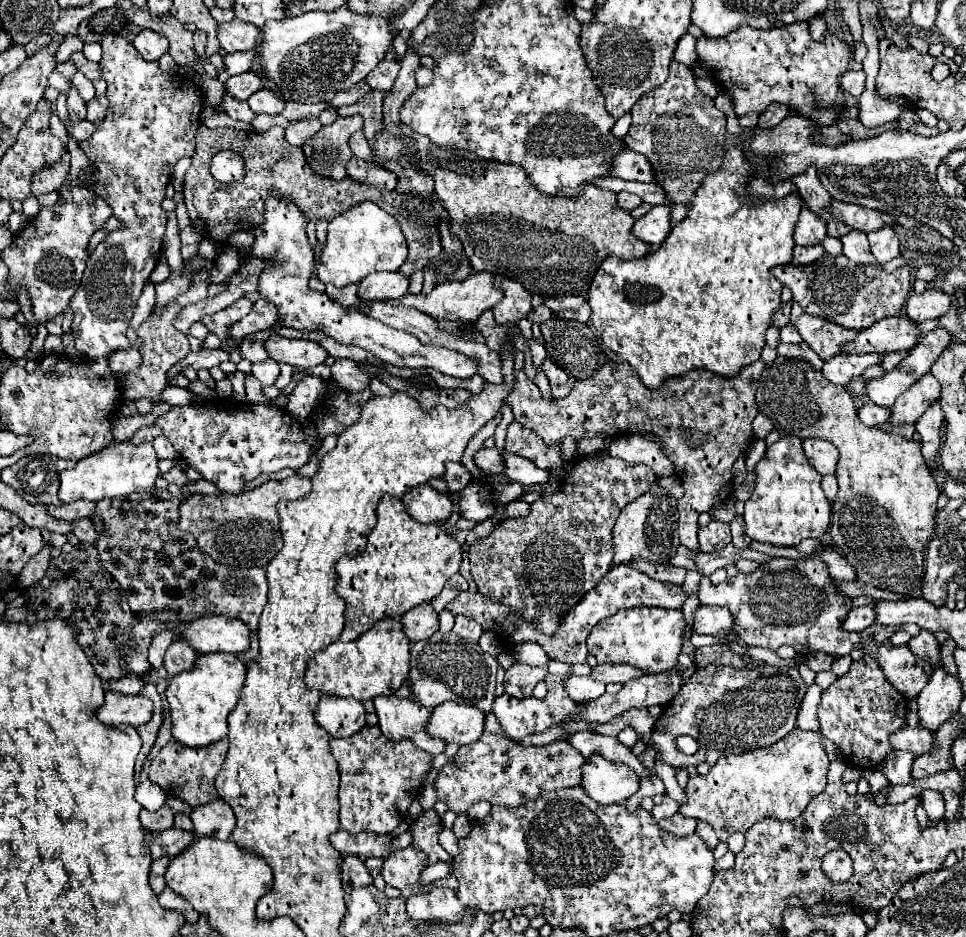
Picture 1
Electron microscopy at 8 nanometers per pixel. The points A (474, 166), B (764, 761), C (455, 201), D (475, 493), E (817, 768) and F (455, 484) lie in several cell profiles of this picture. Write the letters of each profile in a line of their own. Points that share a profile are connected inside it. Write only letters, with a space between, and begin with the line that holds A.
A C
B E
D
F

